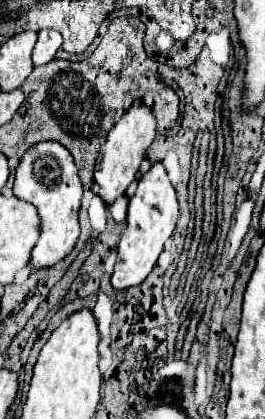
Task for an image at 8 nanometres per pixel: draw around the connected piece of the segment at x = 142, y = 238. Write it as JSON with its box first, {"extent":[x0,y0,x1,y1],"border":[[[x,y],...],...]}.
{"extent":[112,163,178,291],"border":[[[154,163],[152,169],[140,177],[138,189],[136,189],[134,197],[130,197],[126,229],[118,243],[118,261],[116,261],[114,273],[112,273],[114,289],[120,291],[120,289],[140,285],[148,277],[148,273],[154,269],[160,253],[164,251],[166,239],[174,233],[176,221],[178,221],[176,191],[166,175],[164,165]]]}

